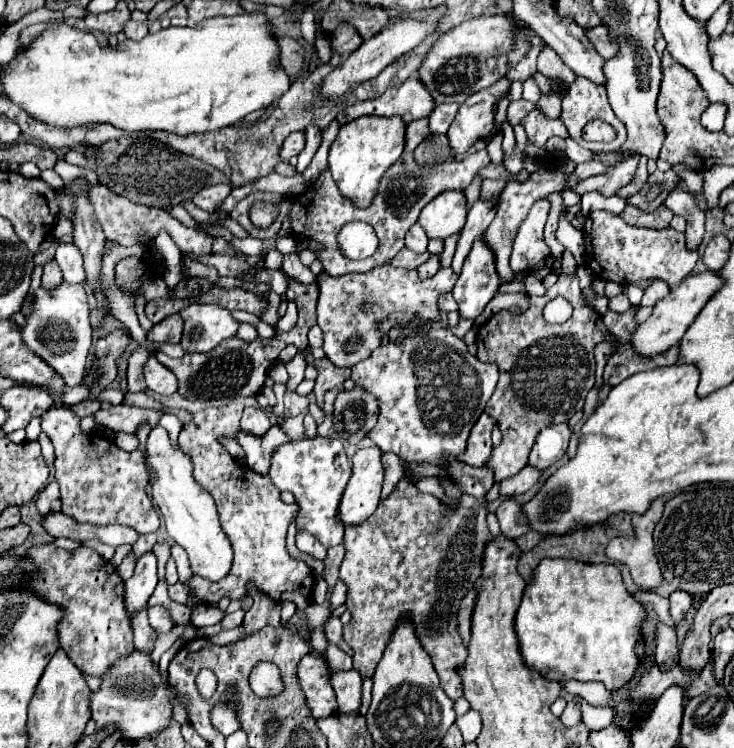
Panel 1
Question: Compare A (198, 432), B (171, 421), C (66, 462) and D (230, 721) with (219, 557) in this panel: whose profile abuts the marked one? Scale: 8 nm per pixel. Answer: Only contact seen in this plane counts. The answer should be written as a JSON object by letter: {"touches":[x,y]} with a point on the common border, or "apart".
{"A":{"touches":[216,511]},"B":{"touches":[167,433]},"C":{"touches":[148,487]},"D":"apart"}

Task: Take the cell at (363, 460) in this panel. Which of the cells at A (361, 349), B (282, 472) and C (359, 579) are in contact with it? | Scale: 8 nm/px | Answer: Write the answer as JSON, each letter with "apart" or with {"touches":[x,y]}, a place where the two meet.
{"A":"apart","B":{"touches":[342,496]},"C":{"touches":[365,519]}}

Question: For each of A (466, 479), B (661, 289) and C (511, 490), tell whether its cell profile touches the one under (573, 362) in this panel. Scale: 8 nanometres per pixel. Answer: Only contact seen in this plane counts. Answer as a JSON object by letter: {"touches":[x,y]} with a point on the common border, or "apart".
{"A":{"touches":[492,472]},"B":"apart","C":{"touches":[513,475]}}

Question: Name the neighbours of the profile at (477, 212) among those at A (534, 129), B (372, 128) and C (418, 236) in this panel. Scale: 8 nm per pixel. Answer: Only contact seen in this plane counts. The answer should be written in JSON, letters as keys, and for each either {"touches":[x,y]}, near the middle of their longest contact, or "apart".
{"A":"apart","B":"apart","C":"apart"}

